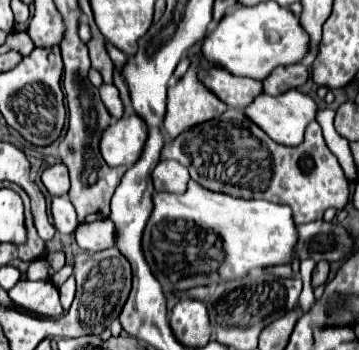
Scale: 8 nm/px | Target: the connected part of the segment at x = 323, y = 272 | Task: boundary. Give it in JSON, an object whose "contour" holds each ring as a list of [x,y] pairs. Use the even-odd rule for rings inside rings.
{"contour":[[[323,260],[316,264],[311,277],[311,287],[319,287],[328,280],[330,264]]]}

